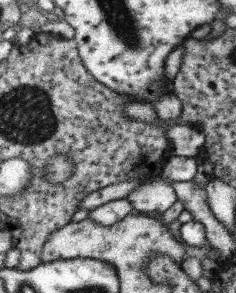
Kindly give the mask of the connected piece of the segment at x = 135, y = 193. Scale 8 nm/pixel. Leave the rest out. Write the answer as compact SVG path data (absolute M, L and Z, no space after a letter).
M162 178L159 181L144 183L123 196L138 212L164 212L176 202L174 189Z

